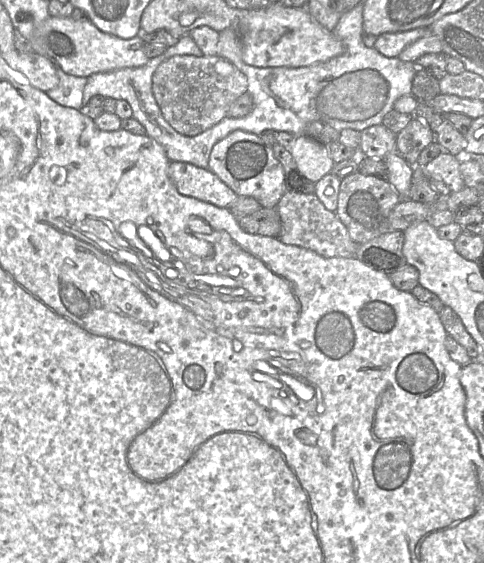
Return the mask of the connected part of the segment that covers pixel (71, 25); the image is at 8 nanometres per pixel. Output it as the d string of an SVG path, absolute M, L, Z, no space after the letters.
M49 16L34 26L34 37L44 49L45 56L65 73L89 77L99 72L110 72L124 68L144 66L149 58L145 54L145 40L142 33L129 39L122 39L99 30L87 17Z

